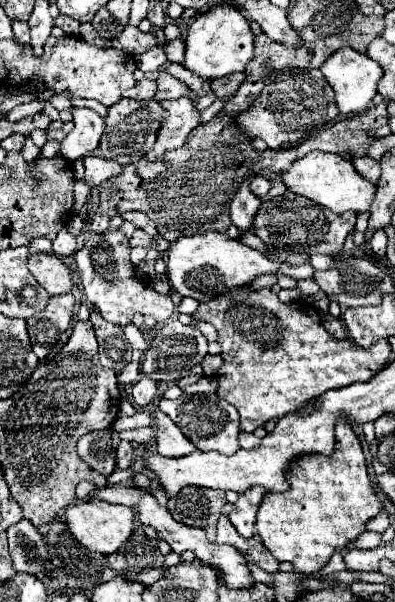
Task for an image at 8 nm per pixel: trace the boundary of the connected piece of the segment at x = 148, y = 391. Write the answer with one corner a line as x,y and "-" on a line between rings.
144,375
138,383
132,385
132,399
140,407
150,405
156,399
156,395
158,395
158,381
150,379
148,375

